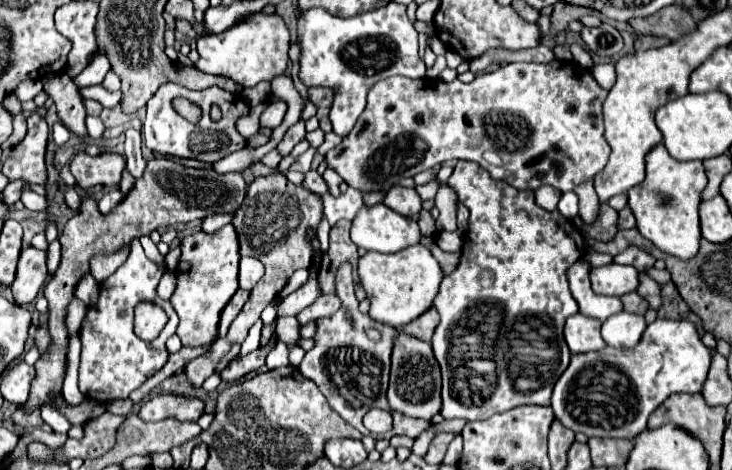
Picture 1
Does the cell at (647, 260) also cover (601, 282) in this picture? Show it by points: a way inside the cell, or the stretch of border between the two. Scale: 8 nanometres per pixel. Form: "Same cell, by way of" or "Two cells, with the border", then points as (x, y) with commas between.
Two cells, with the border (613, 262), (619, 263), (619, 265), (633, 265), (639, 272)

